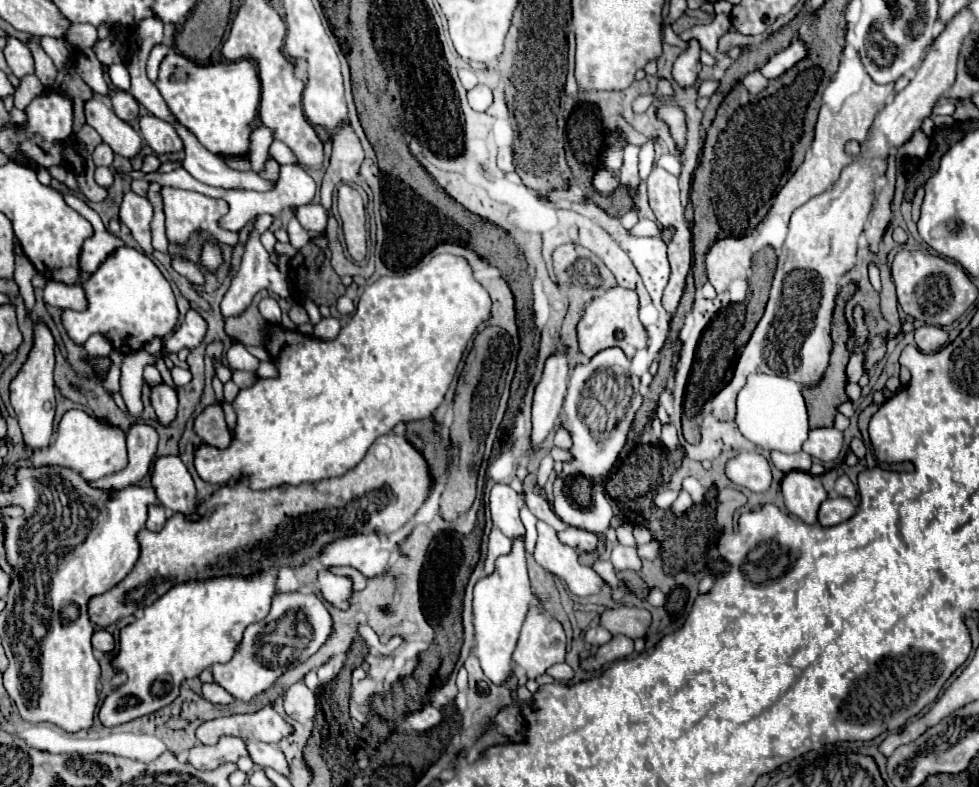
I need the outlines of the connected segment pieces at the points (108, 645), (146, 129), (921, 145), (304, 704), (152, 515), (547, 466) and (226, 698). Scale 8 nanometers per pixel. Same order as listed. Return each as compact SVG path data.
M98 630L98 632L94 632L94 636L92 636L92 646L94 646L98 652L102 652L102 654L112 654L112 652L114 652L114 638L112 638L112 634L106 632L106 630Z
M148 114L140 118L140 132L146 144L154 150L154 154L176 154L184 150L184 142L172 124Z
M918 130L910 142L906 142L902 148L898 148L898 156L910 156L910 158L926 158L930 148L930 140L928 136Z
M296 682L284 696L286 714L298 722L308 722L316 716L316 694L304 682Z
M150 506L148 510L148 522L146 522L146 528L152 530L152 532L158 532L166 522L166 516L164 516L164 508L160 506Z
M544 457L542 459L536 474L536 480L539 483L544 483L544 484L538 484L540 487L544 487L551 472L553 471L553 467L554 467L554 460L551 457Z
M214 682L204 684L202 690L204 690L204 698L208 698L208 702L212 702L212 704L230 704L232 702L232 696Z

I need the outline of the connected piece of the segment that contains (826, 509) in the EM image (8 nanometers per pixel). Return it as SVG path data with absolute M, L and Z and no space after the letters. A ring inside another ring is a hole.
M838 496L838 498L828 498L822 502L820 506L820 512L818 512L818 522L822 526L836 526L844 520L848 520L852 514L856 512L852 500L844 498L844 496ZM850 508L850 512L848 512Z

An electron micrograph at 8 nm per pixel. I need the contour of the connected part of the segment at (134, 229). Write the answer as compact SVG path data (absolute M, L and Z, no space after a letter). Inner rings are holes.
M130 188L124 192L124 200L120 206L120 220L130 228L132 236L138 240L146 254L152 254L150 244L150 220L152 220L152 204L148 198L134 194Z

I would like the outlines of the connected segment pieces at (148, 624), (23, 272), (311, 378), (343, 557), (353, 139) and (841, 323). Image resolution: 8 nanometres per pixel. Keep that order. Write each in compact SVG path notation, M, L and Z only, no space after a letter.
M258 572L256 576L220 576L216 580L190 580L172 586L164 596L160 596L152 606L148 606L132 626L120 632L120 652L114 658L118 672L126 672L126 684L118 686L114 694L106 696L98 712L104 726L118 726L134 718L152 714L168 706L180 690L180 682L186 678L196 678L202 670L218 662L228 662L236 646L242 640L246 626L266 618L270 612L272 598L276 596L276 572Z
M14 236L14 258L16 258L14 280L16 280L18 286L20 286L20 294L22 294L22 300L24 300L24 306L26 306L26 314L30 314L32 308L34 308L34 290L32 290L30 280L34 278L36 270L34 270L34 266L24 258L22 248L20 248L20 242L18 242L16 236Z
M435 249L426 254L410 270L402 270L398 274L382 276L376 282L372 282L362 292L362 296L358 300L356 314L352 316L352 320L346 326L342 326L342 330L340 330L336 340L330 340L330 342L314 340L314 338L308 338L308 336L304 336L300 332L290 332L286 328L270 324L268 352L270 352L272 360L276 362L276 366L280 370L280 376L278 378L270 378L270 380L258 378L258 382L252 388L246 388L246 390L238 392L238 396L236 396L236 400L232 404L232 408L238 414L238 424L236 424L236 438L232 440L230 448L218 450L218 448L206 444L206 446L198 448L198 452L196 452L194 464L196 464L196 470L202 476L202 480L206 480L210 484L226 484L228 480L240 476L240 478L250 480L250 488L266 490L266 488L284 486L284 484L298 486L302 482L320 482L320 480L326 480L326 478L336 478L336 476L346 474L354 466L358 466L358 462L364 458L364 454L370 448L370 444L378 436L388 434L398 422L422 420L422 418L428 418L430 414L434 414L436 408L442 404L444 394L448 390L454 374L456 374L456 368L458 368L458 364L462 360L462 354L464 354L464 350L468 346L468 340L474 336L474 332L480 326L480 322L488 320L488 316L490 316L490 296L484 290L484 286L472 276L472 268L470 268L468 260L462 258L462 256L454 256L454 254L440 254L438 251L435 252Z
M352 534L340 536L320 552L318 560L326 566L352 566L366 578L384 576L388 572L390 552L382 548L380 536L376 534Z
M342 126L338 130L338 134L334 136L330 166L328 166L322 186L320 186L320 202L326 208L330 208L332 194L338 184L348 184L348 182L354 182L352 178L358 178L362 160L364 160L364 152L358 142L358 136L354 134L354 130L350 126Z
M844 284L842 286L842 292L836 300L836 312L834 312L834 322L832 322L832 338L834 338L834 350L832 350L832 356L830 356L830 366L826 370L826 376L824 380L814 386L814 388L804 388L804 400L806 400L806 406L808 406L808 416L810 416L810 428L822 428L822 426L834 426L834 416L838 412L838 406L842 402L848 400L846 392L844 392L844 386L846 386L846 364L848 364L848 356L850 356L850 350L846 348L846 342L850 340L850 326L844 318L844 304L854 296L854 292L858 290L856 284Z

